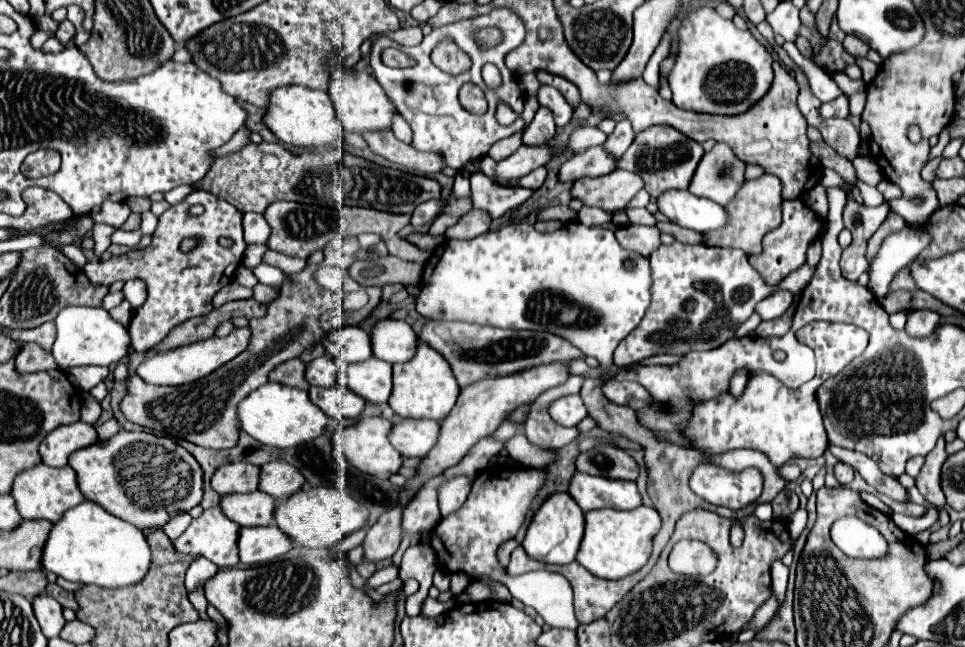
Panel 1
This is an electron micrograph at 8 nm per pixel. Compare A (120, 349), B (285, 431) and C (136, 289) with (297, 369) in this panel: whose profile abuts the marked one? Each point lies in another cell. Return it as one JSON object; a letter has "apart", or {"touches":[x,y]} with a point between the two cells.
{"A":"apart","B":{"touches":[287,384]},"C":"apart"}

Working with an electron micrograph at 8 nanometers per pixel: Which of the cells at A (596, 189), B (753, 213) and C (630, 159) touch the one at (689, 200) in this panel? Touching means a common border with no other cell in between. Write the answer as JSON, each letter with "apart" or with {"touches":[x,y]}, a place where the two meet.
{"A":"apart","B":{"touches":[722,226]},"C":{"touches":[672,188]}}

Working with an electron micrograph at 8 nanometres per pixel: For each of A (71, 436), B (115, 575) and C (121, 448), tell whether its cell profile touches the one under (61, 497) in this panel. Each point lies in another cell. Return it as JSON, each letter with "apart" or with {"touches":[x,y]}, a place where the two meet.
{"A":{"touches":[53,466]},"B":{"touches":[67,510]},"C":{"touches":[76,481]}}

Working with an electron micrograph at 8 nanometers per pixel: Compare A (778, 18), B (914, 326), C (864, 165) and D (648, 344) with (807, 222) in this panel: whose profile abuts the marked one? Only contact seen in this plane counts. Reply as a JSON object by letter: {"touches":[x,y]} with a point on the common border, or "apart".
{"A":"apart","B":"apart","C":"apart","D":{"touches":[763,277]}}

